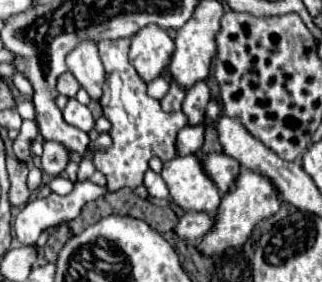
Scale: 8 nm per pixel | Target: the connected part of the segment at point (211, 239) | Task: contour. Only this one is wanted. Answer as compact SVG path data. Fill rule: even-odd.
M241 168L241 176L237 178L233 192L225 194L221 200L221 206L215 216L213 232L209 232L207 236L201 238L199 248L207 256L219 256L227 246L241 246L247 240L247 236L251 234L253 226L257 222L261 222L263 218L277 214L279 208L281 208L281 200L279 200L279 190L275 188L275 184L257 170Z

